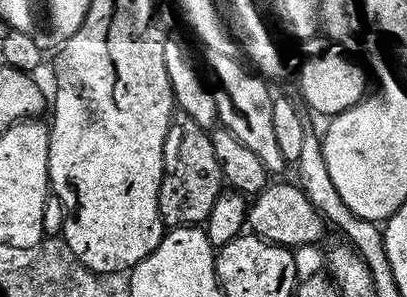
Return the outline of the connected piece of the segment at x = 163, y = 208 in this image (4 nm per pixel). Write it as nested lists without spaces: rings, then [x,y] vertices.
[[[176,112],[164,137],[164,171],[158,188],[158,212],[165,227],[200,226],[208,221],[210,208],[222,192],[222,177],[214,147],[205,127],[194,124],[190,116]]]

